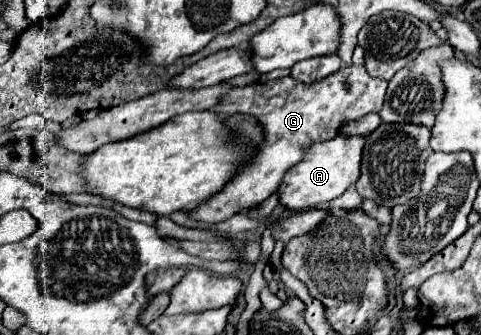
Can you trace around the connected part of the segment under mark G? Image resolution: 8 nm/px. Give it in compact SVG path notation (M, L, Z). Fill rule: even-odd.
M350 65L340 69L338 73L332 73L332 77L326 77L318 83L306 85L292 77L254 83L242 89L232 89L218 101L214 107L214 113L218 115L250 115L258 119L258 125L262 125L262 133L266 133L266 141L262 141L262 149L258 149L258 157L234 177L234 181L226 183L226 189L220 189L218 195L208 197L202 201L202 205L194 207L190 211L192 219L202 223L220 223L230 219L236 213L242 213L244 209L252 209L260 205L264 199L268 199L272 193L276 193L278 185L282 183L284 173L294 167L302 155L304 149L318 141L334 139L340 133L340 127L348 121L360 119L368 113L378 113L384 103L386 95L386 81L372 79L364 67ZM344 81L350 83L350 89L344 87Z

